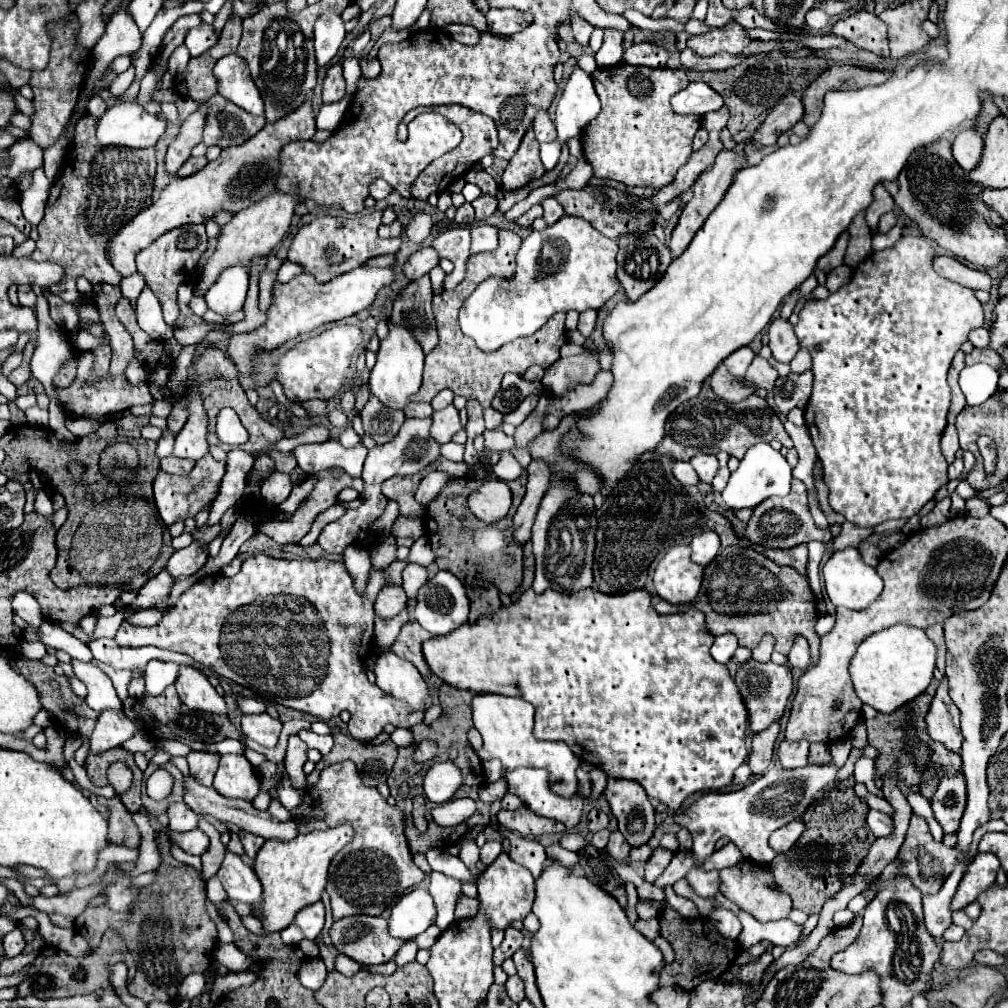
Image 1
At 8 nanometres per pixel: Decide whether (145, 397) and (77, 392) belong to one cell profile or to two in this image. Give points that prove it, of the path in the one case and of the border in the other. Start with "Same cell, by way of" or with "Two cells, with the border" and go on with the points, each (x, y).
Same cell, by way of (84, 405)

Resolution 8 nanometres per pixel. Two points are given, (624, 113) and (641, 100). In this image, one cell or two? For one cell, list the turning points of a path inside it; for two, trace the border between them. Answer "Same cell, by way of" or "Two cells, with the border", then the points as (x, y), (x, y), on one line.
Same cell, by way of (631, 107)

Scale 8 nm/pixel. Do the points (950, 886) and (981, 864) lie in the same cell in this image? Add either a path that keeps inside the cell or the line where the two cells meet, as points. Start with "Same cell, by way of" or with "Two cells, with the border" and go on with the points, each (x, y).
Two cells, with the border (952, 911), (950, 909), (951, 898), (953, 898), (957, 891), (957, 886), (963, 877), (965, 868), (970, 865), (970, 859)

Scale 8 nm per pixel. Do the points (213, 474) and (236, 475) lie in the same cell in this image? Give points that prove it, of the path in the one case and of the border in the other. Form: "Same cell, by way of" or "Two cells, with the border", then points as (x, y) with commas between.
Two cells, with the border (211, 507), (213, 505), (213, 502), (217, 499), (217, 496), (219, 495), (220, 487), (223, 478), (226, 474), (226, 463)

